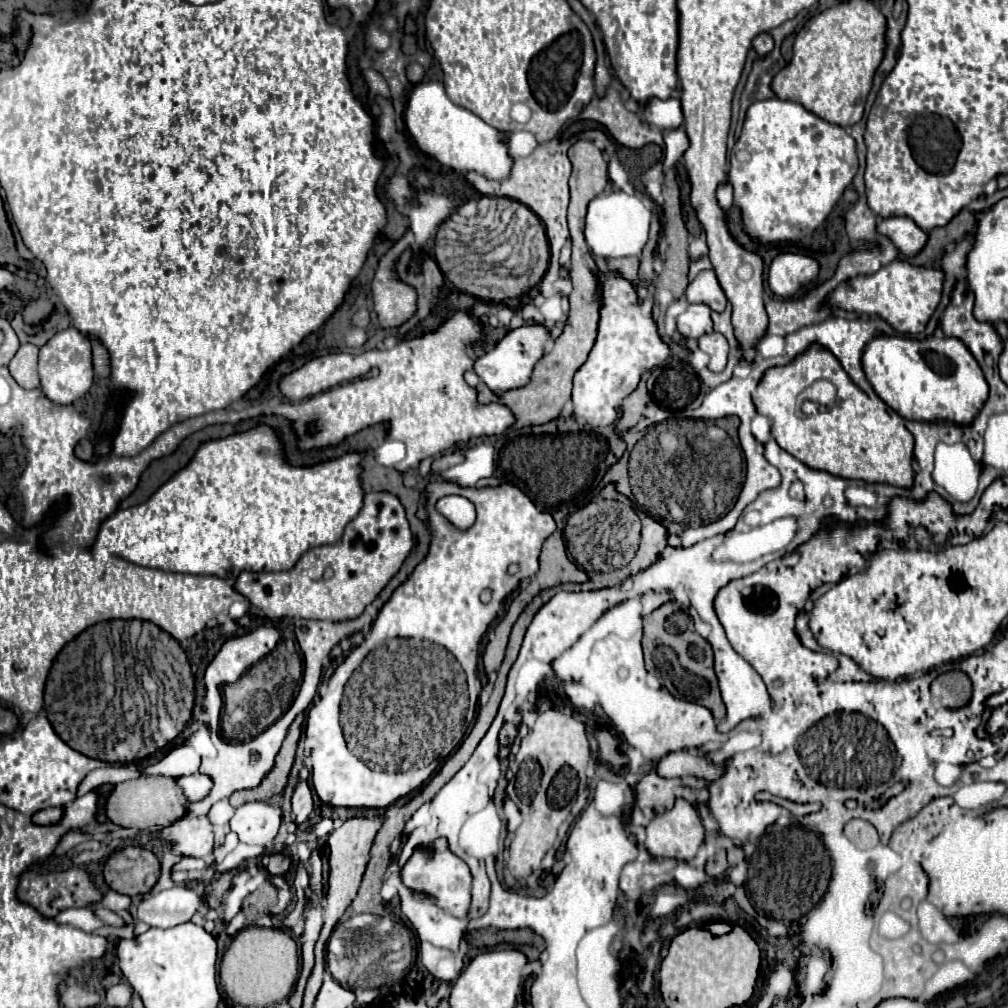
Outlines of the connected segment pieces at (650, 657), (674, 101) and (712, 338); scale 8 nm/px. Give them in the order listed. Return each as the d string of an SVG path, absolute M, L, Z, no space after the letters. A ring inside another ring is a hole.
M666 602L648 614L644 618L642 648L646 652L646 664L650 672L660 680L664 688L668 688L676 698L706 706L714 714L716 722L724 720L726 710L718 690L712 648L694 632L694 622L684 608L680 608L676 602Z
M650 98L644 108L640 108L642 116L648 124L660 128L660 130L676 130L682 128L682 110L678 98Z
M710 332L710 334L704 334L698 340L698 346L700 346L702 352L706 352L710 356L708 368L712 372L722 372L724 366L726 366L726 356L728 356L726 338L722 334L718 334L718 332Z

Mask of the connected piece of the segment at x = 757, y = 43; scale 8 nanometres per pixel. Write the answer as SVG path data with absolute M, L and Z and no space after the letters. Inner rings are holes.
M762 32L762 34L758 34L758 36L754 38L752 46L756 48L756 52L758 52L760 56L766 56L766 54L772 50L772 46L774 46L774 40L772 40L772 36L770 36L768 32Z

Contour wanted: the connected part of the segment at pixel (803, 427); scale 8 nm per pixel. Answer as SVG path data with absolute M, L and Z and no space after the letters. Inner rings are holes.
M810 348L786 366L766 370L752 402L760 416L772 420L772 436L778 446L814 470L828 472L846 480L862 480L866 484L890 484L898 488L914 486L912 450L914 438L904 426L904 420L876 406L848 376L830 352ZM816 380L830 380L836 386L834 406L804 402L798 414L798 396Z

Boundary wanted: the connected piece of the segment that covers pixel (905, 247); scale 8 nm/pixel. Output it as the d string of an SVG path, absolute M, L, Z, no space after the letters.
M886 218L878 224L878 232L886 234L906 258L914 258L928 242L928 234L910 218Z

